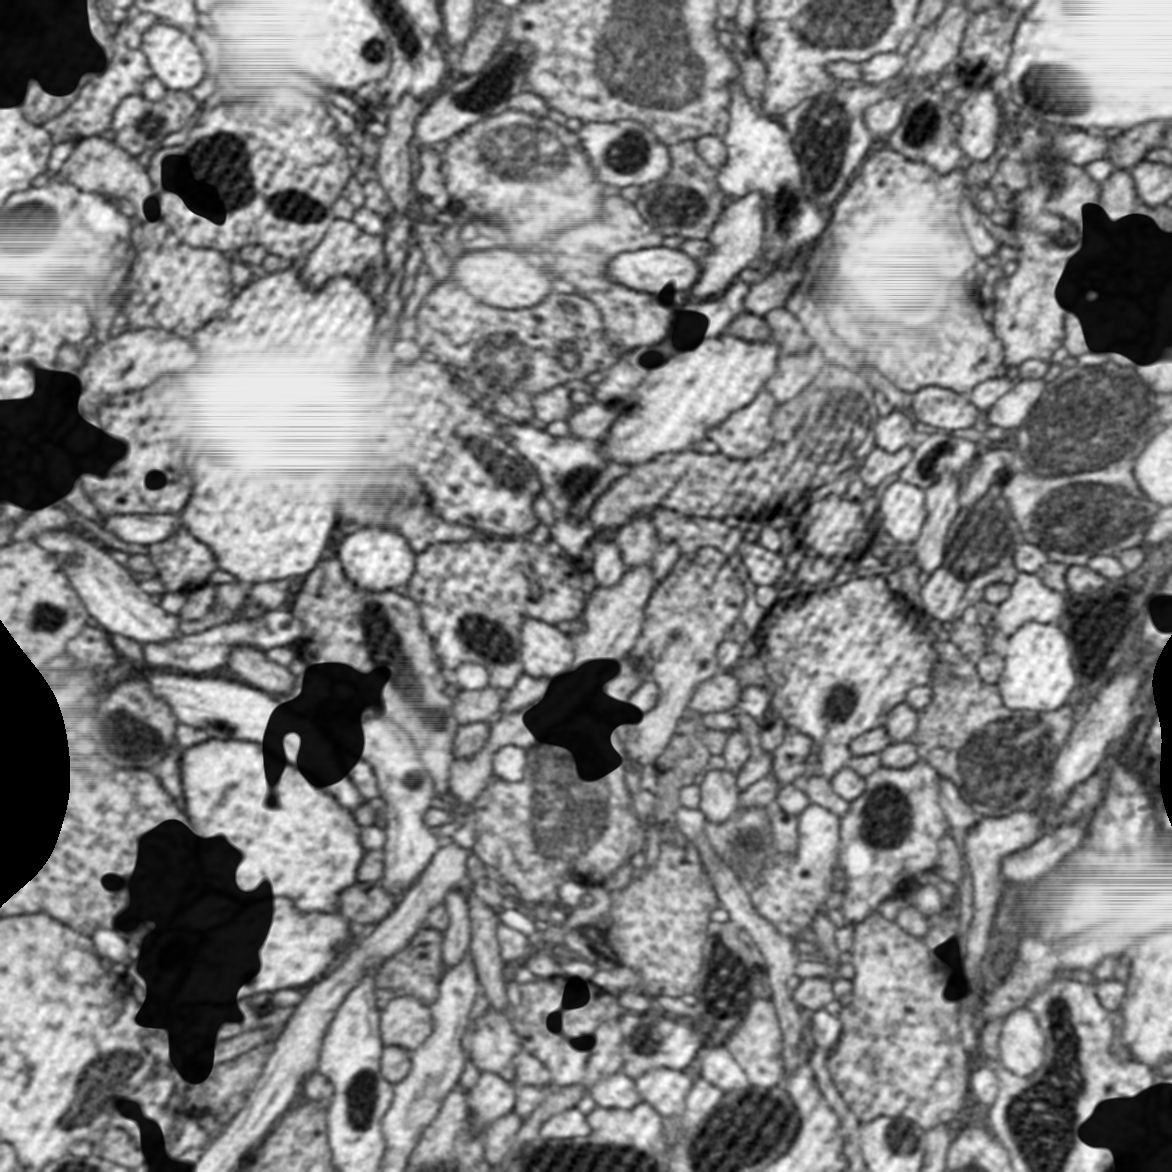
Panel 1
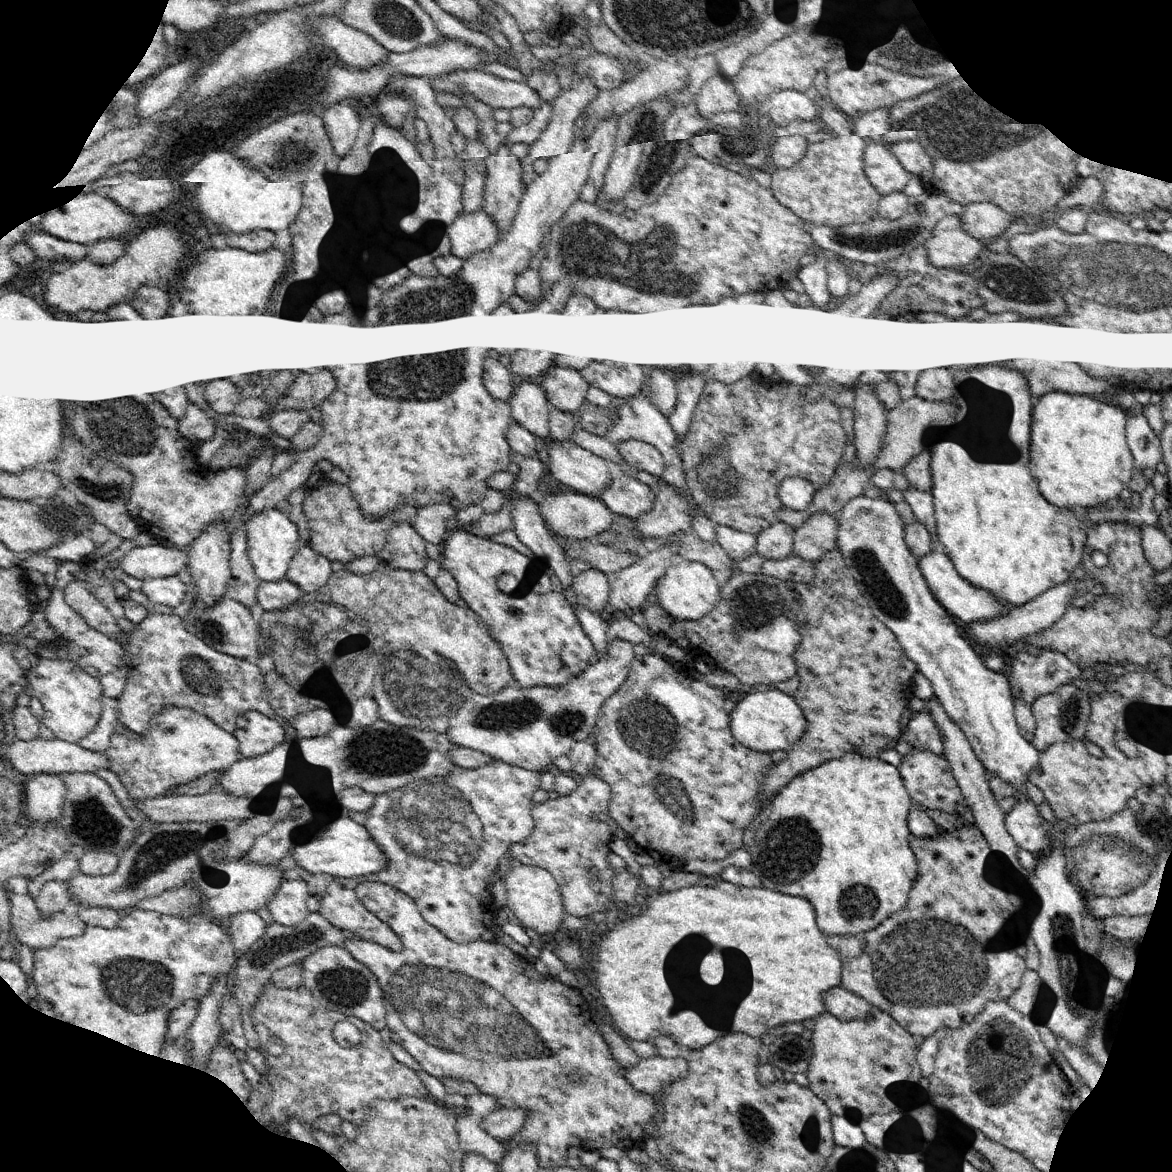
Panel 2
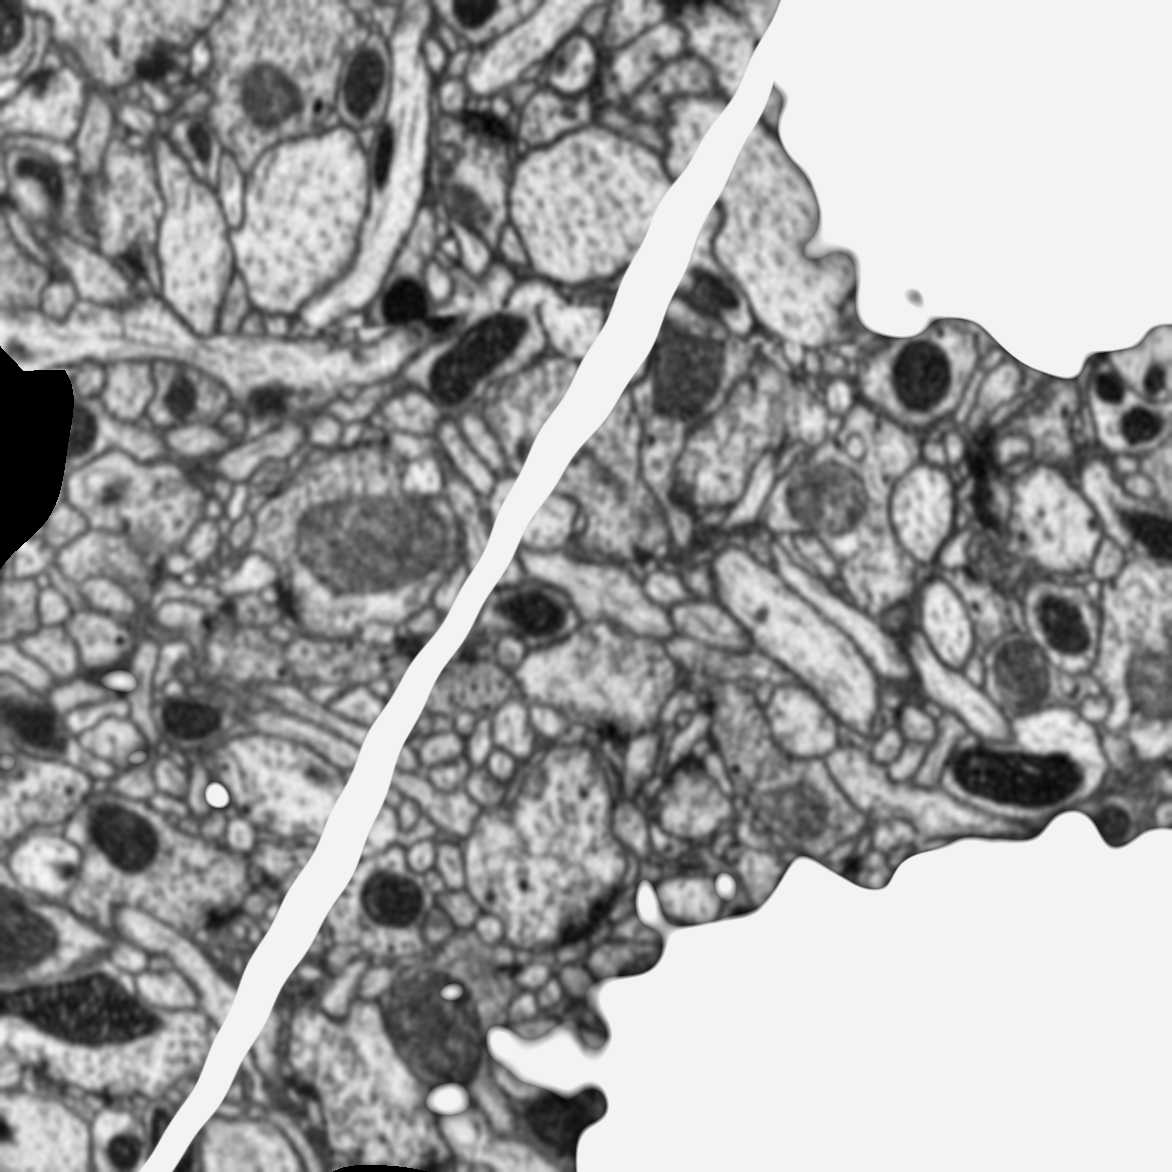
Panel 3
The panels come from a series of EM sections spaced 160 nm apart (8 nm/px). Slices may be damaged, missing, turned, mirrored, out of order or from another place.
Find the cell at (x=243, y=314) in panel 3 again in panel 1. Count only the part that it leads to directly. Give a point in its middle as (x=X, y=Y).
(x=363, y=901)

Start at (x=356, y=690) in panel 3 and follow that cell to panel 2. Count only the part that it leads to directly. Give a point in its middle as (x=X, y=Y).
(x=565, y=389)

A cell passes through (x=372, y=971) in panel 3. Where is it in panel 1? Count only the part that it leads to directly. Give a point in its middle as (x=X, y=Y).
(x=950, y=799)

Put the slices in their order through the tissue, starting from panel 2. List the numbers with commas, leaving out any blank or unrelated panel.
2, 1, 3

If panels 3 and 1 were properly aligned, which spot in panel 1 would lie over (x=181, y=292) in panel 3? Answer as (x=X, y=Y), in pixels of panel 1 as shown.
(x=315, y=955)

